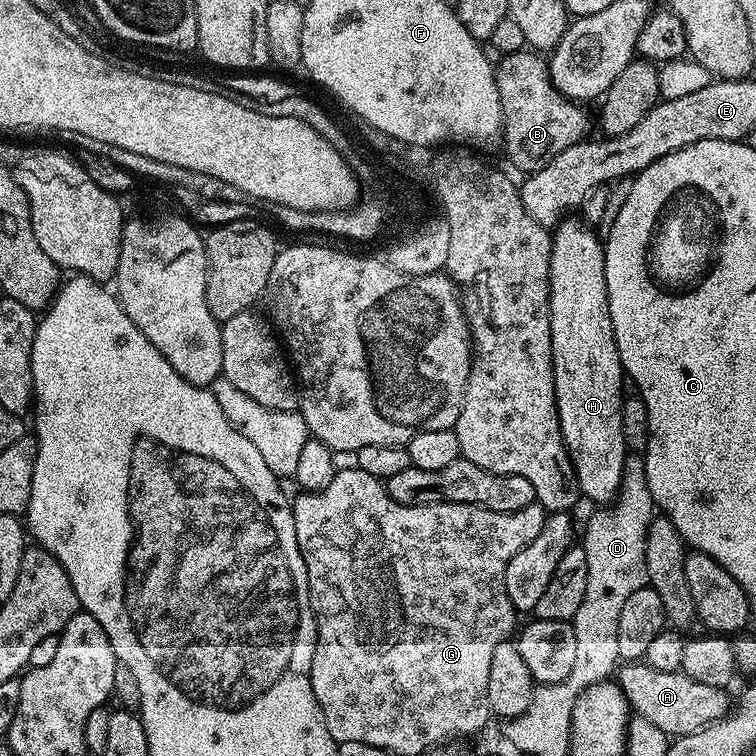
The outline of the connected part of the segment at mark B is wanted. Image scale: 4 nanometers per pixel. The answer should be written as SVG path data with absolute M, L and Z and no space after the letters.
M532 50L522 52L509 52L499 57L496 69L496 85L498 86L498 98L502 102L502 118L504 130L502 133L502 149L508 155L508 160L516 168L521 168L521 173L537 172L546 162L550 162L566 146L574 146L579 140L585 139L588 132L588 116L583 112L581 105L575 100L568 100L558 89L552 85L552 79L548 73L548 65L545 57Z

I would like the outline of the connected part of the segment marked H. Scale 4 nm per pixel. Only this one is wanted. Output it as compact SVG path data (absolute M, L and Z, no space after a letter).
M565 218L556 225L552 232L550 254L550 346L556 409L564 445L568 447L568 456L572 459L578 478L581 497L585 501L593 500L596 506L608 506L616 499L622 482L624 463L630 454L626 438L622 434L622 406L626 399L623 378L626 373L620 361L610 318L604 245L601 237L583 219L572 219Z

